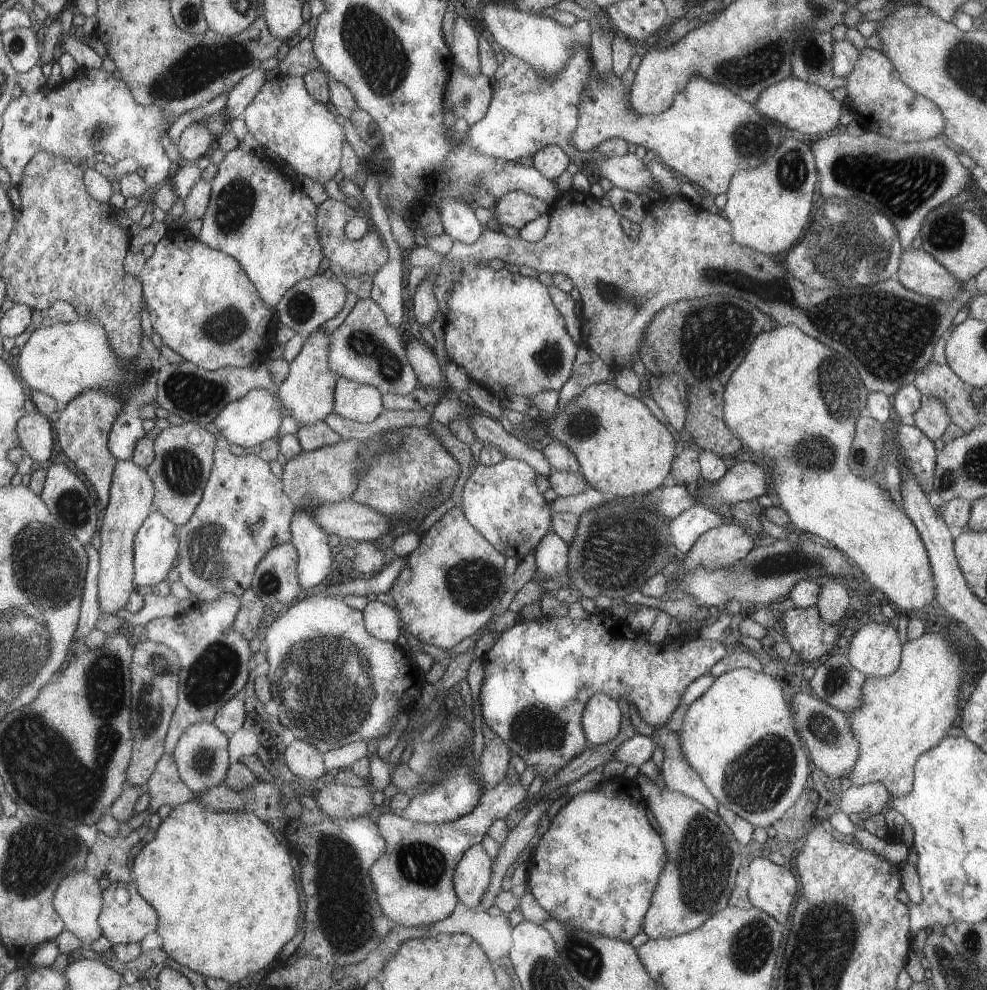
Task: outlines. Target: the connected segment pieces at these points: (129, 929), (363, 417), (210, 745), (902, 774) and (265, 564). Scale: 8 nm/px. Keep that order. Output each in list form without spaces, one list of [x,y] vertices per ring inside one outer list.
[[[111,883],[103,891],[103,912],[99,917],[99,926],[114,945],[139,943],[146,935],[156,932],[157,914],[132,883]]]
[[[337,377],[332,412],[335,416],[352,422],[371,422],[383,409],[381,395],[373,385],[362,385],[347,378]]]
[[[199,721],[189,724],[189,728],[185,728],[183,735],[177,739],[176,747],[173,748],[172,757],[177,766],[177,774],[181,778],[181,782],[189,788],[195,795],[213,788],[215,784],[219,786],[219,780],[225,778],[227,774],[227,736],[220,729],[215,728],[213,723]]]
[[[937,632],[923,633],[915,638],[915,640],[905,642],[904,647],[901,648],[901,664],[895,672],[887,676],[865,678],[865,682],[863,682],[863,686],[861,686],[861,706],[857,706],[855,710],[851,710],[849,714],[846,714],[847,720],[849,720],[849,730],[853,732],[853,738],[855,738],[855,742],[857,742],[857,762],[853,764],[853,770],[849,770],[847,776],[843,779],[845,784],[883,784],[887,792],[889,792],[891,796],[897,796],[897,798],[905,796],[907,792],[912,790],[912,782],[914,779],[913,767],[916,764],[916,760],[919,759],[925,751],[936,747],[939,740],[943,740],[941,736],[945,734],[945,730],[951,726],[953,718],[957,716],[957,710],[959,710],[959,708],[957,708],[957,700],[959,700],[961,672],[963,672],[963,666],[961,666],[961,664],[963,664],[963,658],[959,660],[959,652],[957,652],[957,648],[953,646],[953,642],[949,642],[949,646],[947,646],[947,642],[941,638],[941,634],[937,634]]]
[[[291,542],[269,548],[257,564],[249,584],[257,598],[269,608],[279,602],[291,605],[299,592],[297,584],[297,554]]]

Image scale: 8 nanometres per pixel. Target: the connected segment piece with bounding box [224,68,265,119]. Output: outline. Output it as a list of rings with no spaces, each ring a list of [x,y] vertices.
[[[257,68],[243,76],[240,82],[228,92],[227,102],[224,105],[225,110],[227,110],[227,118],[234,119],[241,115],[255,94],[259,92],[264,81],[265,70],[263,68]]]

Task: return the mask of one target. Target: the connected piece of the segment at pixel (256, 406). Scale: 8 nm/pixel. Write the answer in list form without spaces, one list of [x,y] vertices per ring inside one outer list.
[[[253,388],[228,404],[223,411],[212,419],[213,426],[217,430],[217,436],[223,436],[230,444],[237,444],[242,448],[258,446],[259,442],[275,437],[279,428],[281,416],[279,416],[279,398],[277,394],[269,394],[265,388]]]

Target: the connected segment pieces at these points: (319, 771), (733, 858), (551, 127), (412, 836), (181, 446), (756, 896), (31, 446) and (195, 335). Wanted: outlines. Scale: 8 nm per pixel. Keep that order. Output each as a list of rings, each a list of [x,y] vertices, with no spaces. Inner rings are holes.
[[[295,739],[285,746],[283,754],[285,766],[297,777],[302,777],[305,782],[311,782],[328,774],[323,767],[323,749],[314,742],[312,744],[300,739]]]
[[[641,772],[633,779],[645,794],[649,811],[659,825],[664,848],[668,849],[668,862],[657,878],[656,891],[645,912],[641,931],[649,939],[675,938],[699,928],[709,916],[728,906],[733,878],[739,868],[740,846],[716,812],[709,812],[679,792],[657,788]]]
[[[573,46],[565,60],[565,68],[553,76],[539,76],[535,68],[508,54],[498,63],[493,76],[492,98],[485,116],[473,123],[467,134],[467,144],[485,156],[497,160],[518,161],[521,156],[532,156],[545,145],[555,145],[564,149],[568,158],[577,148],[571,146],[571,136],[577,128],[577,108],[580,107],[581,90],[587,86],[587,78],[593,66],[588,48]]]
[[[504,778],[495,788],[486,789],[485,794],[481,796],[481,800],[477,802],[471,812],[448,823],[423,824],[405,820],[397,813],[381,814],[377,818],[376,825],[380,830],[380,835],[384,837],[385,854],[369,868],[369,878],[371,878],[377,906],[381,908],[381,912],[391,922],[404,927],[427,926],[451,915],[457,906],[456,892],[452,884],[453,871],[456,870],[461,855],[469,847],[479,844],[491,823],[498,818],[504,819],[509,814],[509,810],[525,798],[526,792],[527,788],[523,786],[520,779],[511,782],[509,778]]]
[[[183,421],[177,426],[169,425],[161,429],[153,440],[153,460],[145,472],[152,478],[152,508],[161,512],[167,520],[175,525],[188,522],[203,498],[204,488],[208,482],[209,470],[213,464],[213,446],[215,438],[202,425]]]
[[[763,856],[750,859],[745,872],[749,876],[746,892],[750,904],[783,924],[797,892],[795,878],[785,866],[777,866]]]
[[[36,410],[27,413],[17,423],[17,431],[23,448],[32,459],[45,462],[51,458],[53,452],[53,426],[48,416]]]
[[[178,229],[167,230],[163,238],[161,238],[156,244],[154,244],[153,254],[144,260],[141,274],[141,286],[144,288],[145,308],[149,312],[149,320],[152,324],[152,330],[157,332],[160,336],[160,340],[167,347],[174,350],[176,356],[181,356],[181,359],[187,360],[200,366],[202,369],[212,371],[217,368],[223,367],[241,367],[251,366],[251,364],[261,363],[267,358],[274,341],[275,328],[275,312],[271,308],[265,306],[265,302],[261,300],[259,294],[257,294],[256,288],[253,288],[252,282],[249,280],[244,269],[241,268],[240,264],[237,264],[237,260],[219,250],[213,250],[209,246],[205,246],[195,237],[191,236],[187,231]]]

